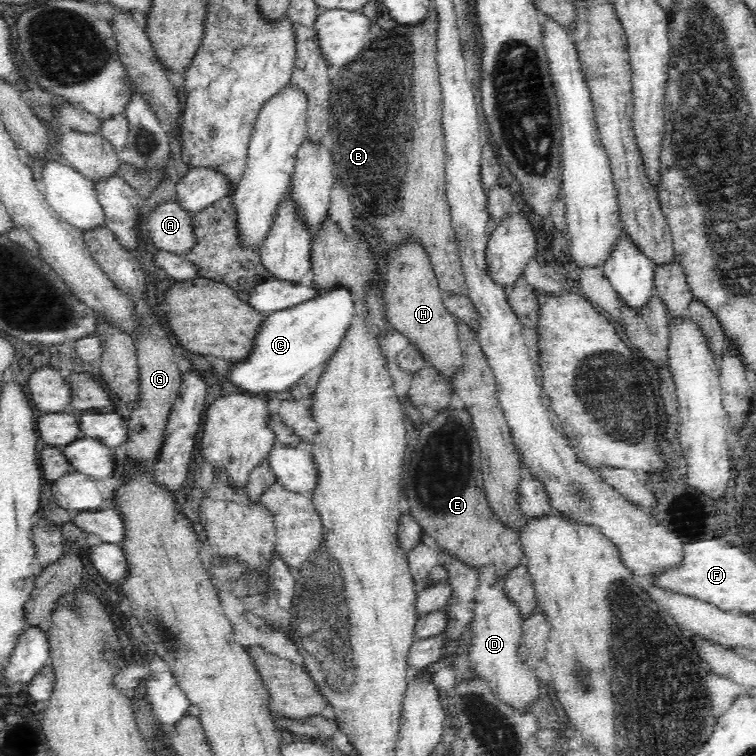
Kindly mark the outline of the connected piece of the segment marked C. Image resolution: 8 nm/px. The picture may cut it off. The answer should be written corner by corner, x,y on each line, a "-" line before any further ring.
342,283
331,287
322,287
315,297
290,305
288,308
274,309
265,315
264,322
254,338
254,351
244,362
233,363
222,375
226,375
226,379
230,379
232,384
242,391
250,393
283,391
296,384
302,377
309,375
309,370
337,352
342,339
350,328
354,310
352,289

